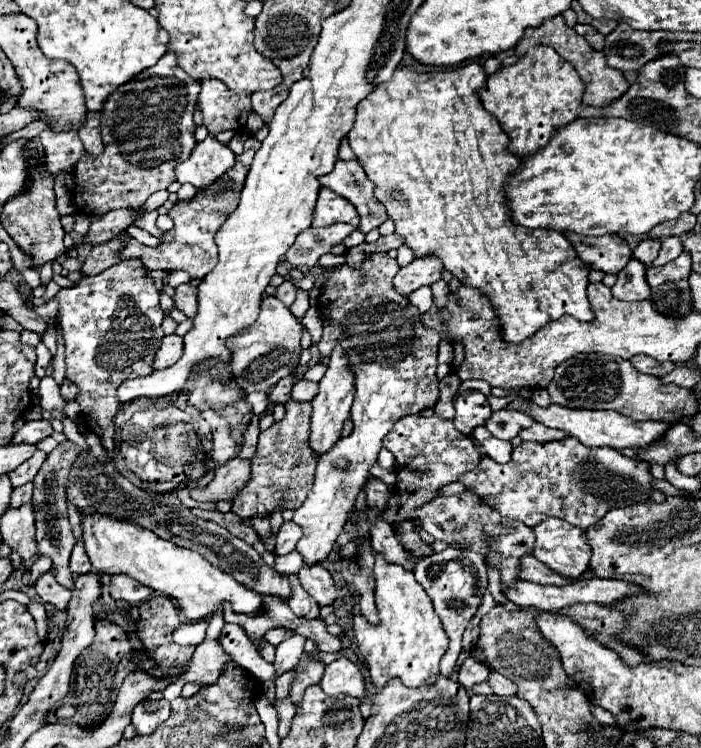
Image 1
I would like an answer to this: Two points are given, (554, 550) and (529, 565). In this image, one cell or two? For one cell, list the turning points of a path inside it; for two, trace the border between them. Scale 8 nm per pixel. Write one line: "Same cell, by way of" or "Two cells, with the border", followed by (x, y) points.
Two cells, with the border (533, 555), (537, 560), (549, 566), (551, 570), (567, 578), (578, 578), (583, 572), (590, 569)

